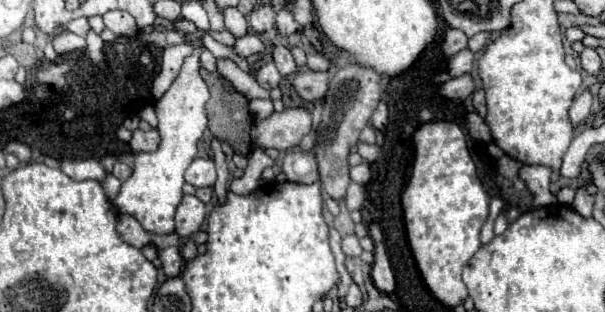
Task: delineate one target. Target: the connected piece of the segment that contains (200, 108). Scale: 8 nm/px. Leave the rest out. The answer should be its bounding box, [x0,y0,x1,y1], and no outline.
[113,30,209,234]

